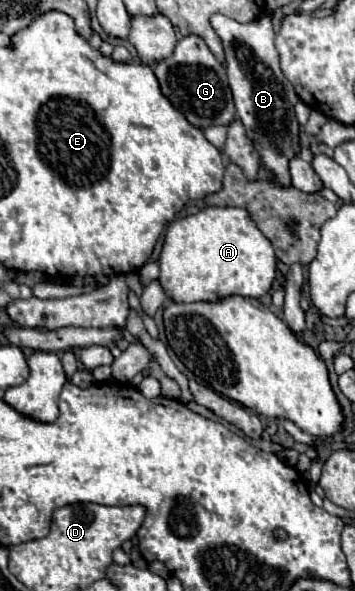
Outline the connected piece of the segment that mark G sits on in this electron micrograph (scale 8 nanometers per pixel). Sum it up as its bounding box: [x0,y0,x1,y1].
[153,35,235,129]

